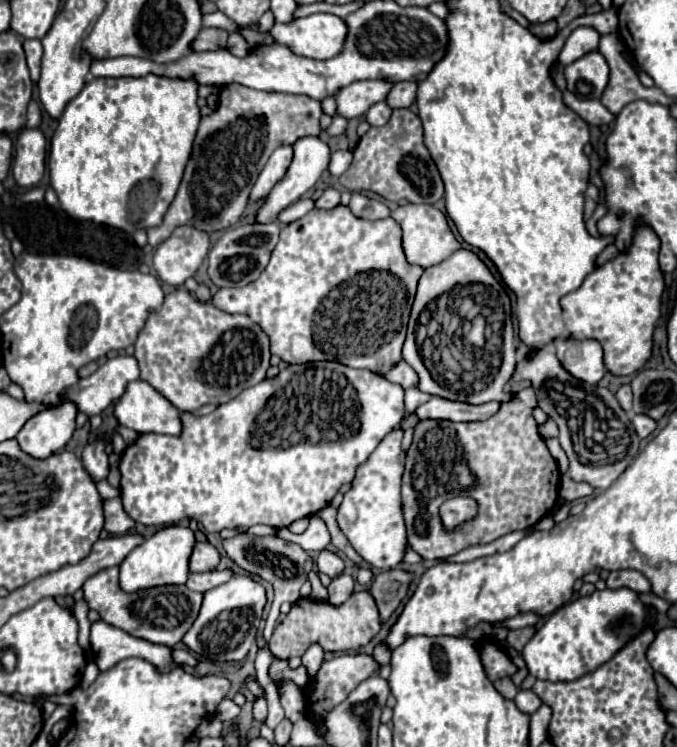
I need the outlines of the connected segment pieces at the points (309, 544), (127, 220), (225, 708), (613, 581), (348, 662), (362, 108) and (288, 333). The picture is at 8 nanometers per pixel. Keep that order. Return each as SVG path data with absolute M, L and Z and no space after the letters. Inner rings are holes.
M317 515L309 517L309 527L303 533L299 533L299 535L291 533L285 527L285 529L279 529L277 535L281 539L287 539L287 541L293 541L293 543L301 545L305 551L323 551L323 547L327 547L331 541L327 526L323 519L319 519Z
M155 75L139 79L89 79L81 93L67 103L51 141L47 169L61 209L73 219L101 223L125 233L161 225L163 215L179 189L199 119L195 81Z
M225 699L221 701L216 710L216 715L222 722L233 721L240 713L240 707L233 700Z
M623 569L623 571L611 571L607 577L607 587L619 589L619 587L629 587L637 593L649 593L651 585L647 577L635 569Z
M335 655L331 661L325 661L315 677L315 681L309 681L307 671L303 669L303 665L299 669L289 669L287 661L283 659L275 659L269 667L269 675L279 681L279 679L289 679L293 681L299 689L305 691L307 695L307 711L309 715L325 715L327 711L331 711L335 705L339 705L339 701L347 699L347 693L351 693L351 689L355 689L361 681L365 681L367 677L375 675L379 671L379 665L373 661L371 655Z
M355 81L343 89L337 91L337 115L345 119L361 117L373 103L379 103L387 97L387 89L391 89L391 83L387 81Z
M337 205L337 207L333 207L333 209L313 209L313 211L309 211L309 213L307 213L307 215L305 215L305 217L301 217L301 219L297 219L297 221L293 221L293 223L289 223L289 225L285 225L285 227L283 227L283 229L281 229L281 237L279 237L279 243L277 243L277 247L275 247L275 249L273 249L273 253L271 253L271 261L269 261L269 265L267 265L267 267L265 267L265 271L263 271L263 273L261 273L261 275L259 275L259 279L255 279L255 281L253 281L253 283L249 283L249 285L245 285L245 287L233 287L233 289L219 289L219 291L217 291L217 293L215 293L215 295L213 295L213 299L211 299L211 303L213 303L213 305L215 305L215 307L217 307L217 309L221 309L221 311L225 311L225 313L239 313L239 315L247 315L247 317L249 317L249 319L251 319L251 321L255 321L255 323L257 323L257 325L259 325L259 327L261 327L261 329L263 329L263 331L265 331L265 333L267 333L267 335L269 335L269 341L271 341L271 353L273 353L273 355L279 355L279 357L281 357L281 361L287 361L287 363L291 363L291 365L293 365L293 363L309 363L309 361L337 361L337 363L343 363L343 365L349 365L349 367L357 367L357 369L369 369L369 371L373 371L373 373L377 373L377 375L383 375L383 373L387 373L387 371L389 371L389 369L391 369L391 367L395 367L395 365L397 365L397 363L399 363L399 361L401 361L401 359L403 359L403 357L401 357L401 347L403 347L403 343L405 343L405 333L407 333L407 321L409 321L409 313L411 313L411 305L413 305L413 297L415 297L415 291L417 291L417 281L419 281L419 277L421 277L421 273L423 273L423 267L419 267L419 265L409 265L409 263L407 263L407 259L405 259L405 253L403 253L403 247L401 247L401 227L399 227L399 223L397 223L397 221L395 221L395 219L391 219L391 217L387 217L387 219L379 219L379 221L367 221L367 219L359 219L359 217L355 217L355 215L353 215L353 213L351 213L351 211L349 211L349 207L343 207L343 205ZM387 273L389 273L389 275L393 275L393 277L397 277L397 283L399 283L399 287L401 287L401 289L393 289L393 285L389 285L389 275L387 275ZM339 287L347 287L347 299L345 299L345 309L343 309L343 303L339 303L339 299L337 299L337 301L335 301L335 303L321 303L321 301L323 301L323 299L325 299L325 297L327 297L327 295L329 295L329 293L331 293L331 291L333 291L333 289L339 289Z

